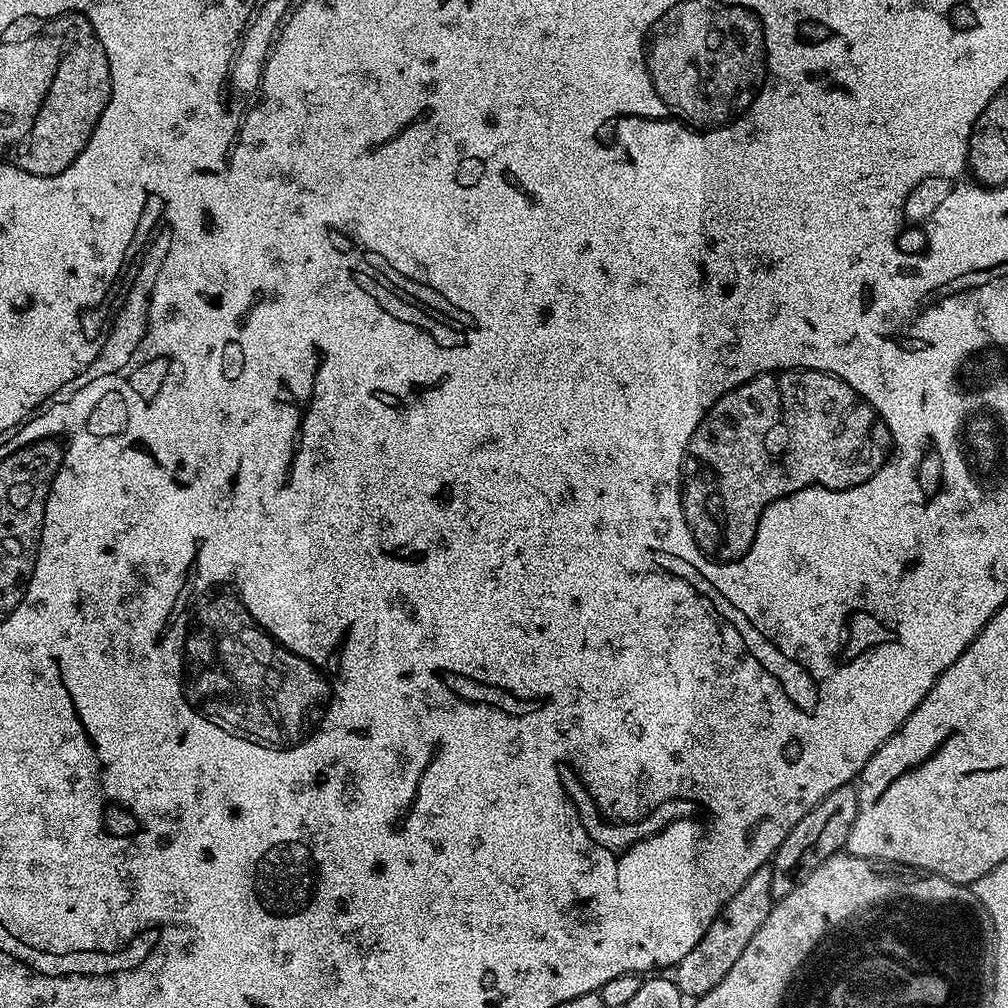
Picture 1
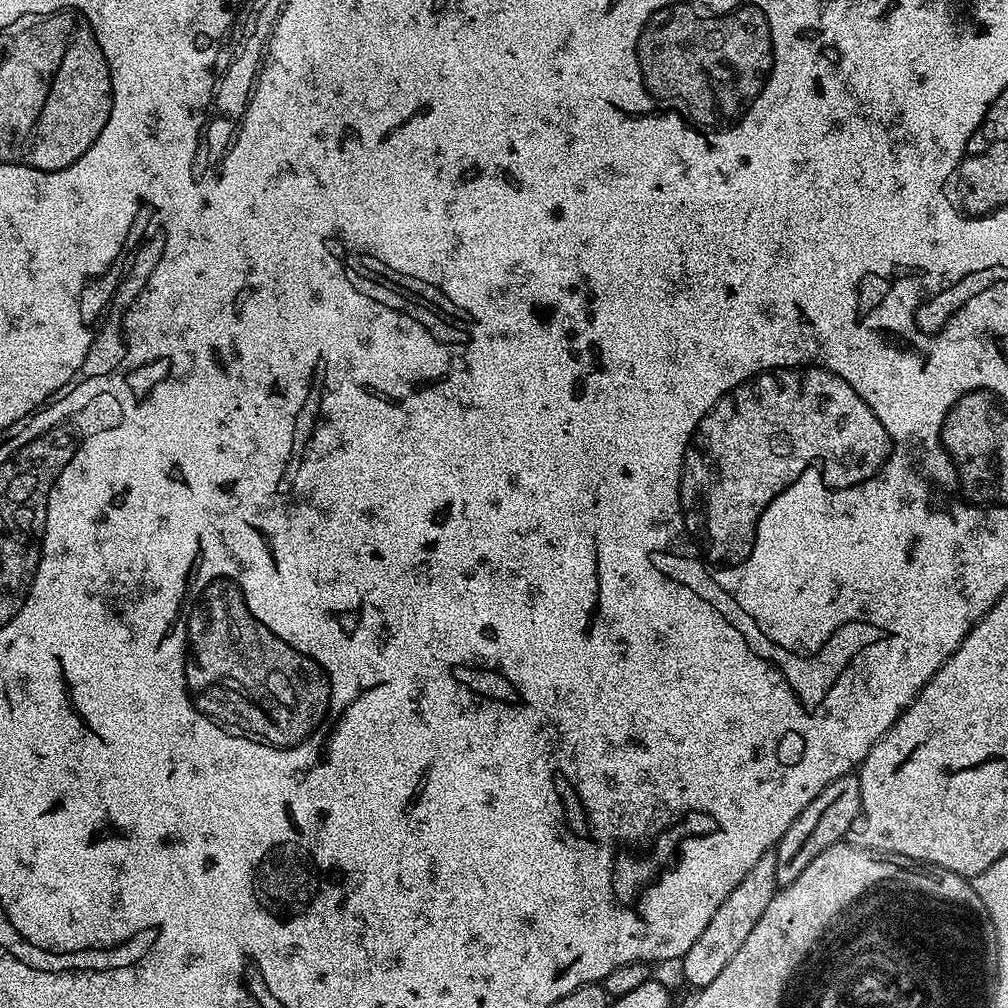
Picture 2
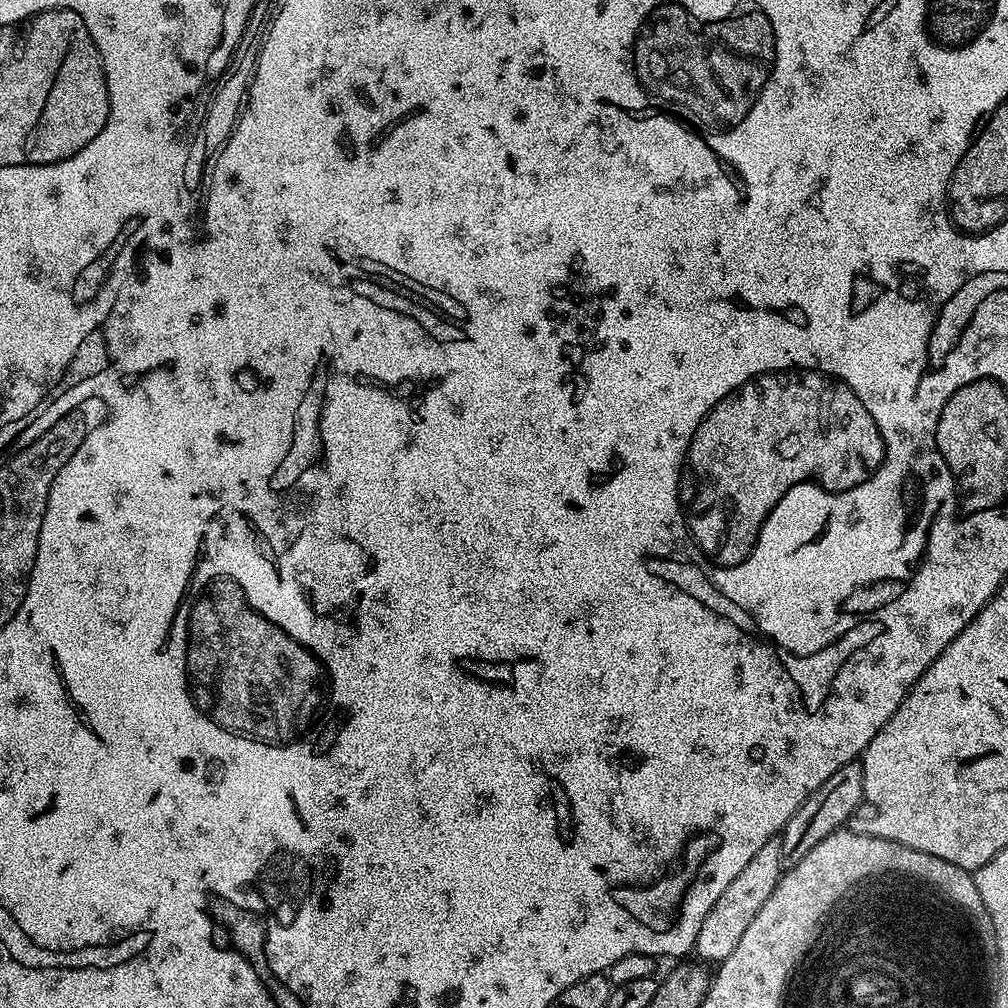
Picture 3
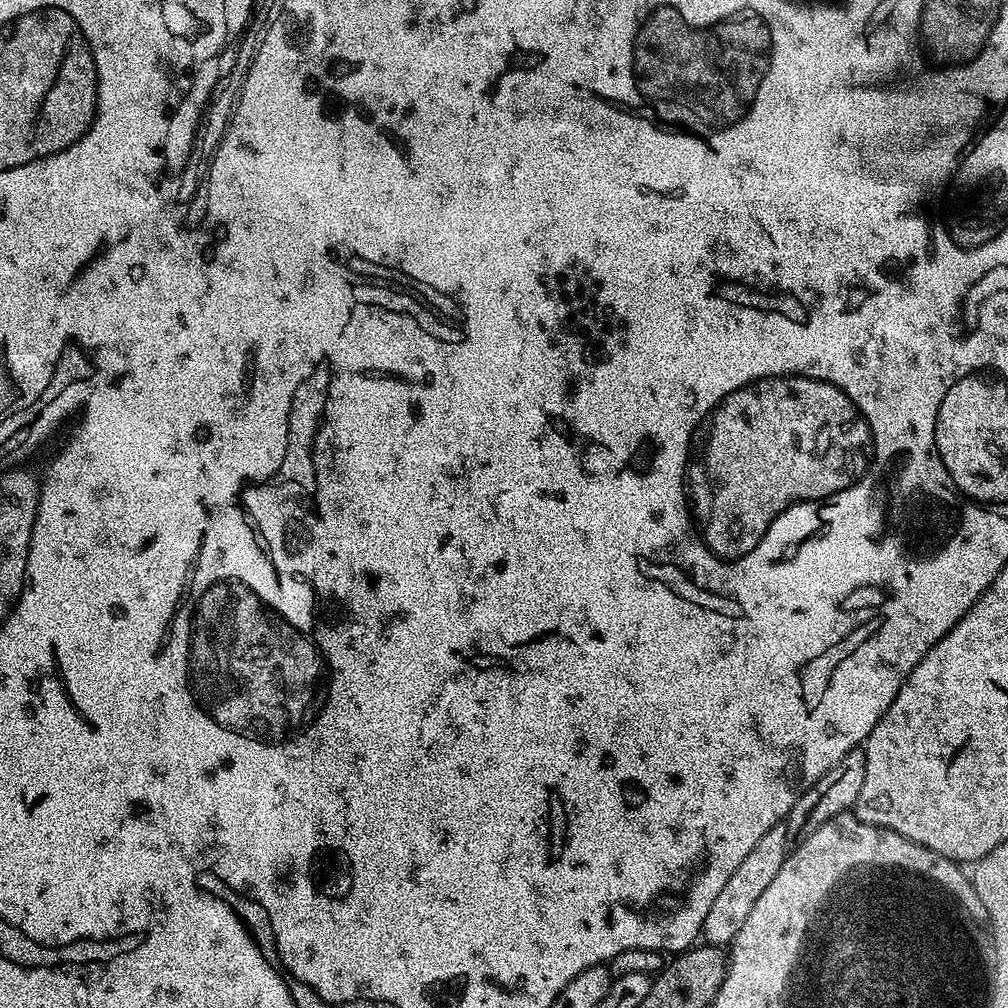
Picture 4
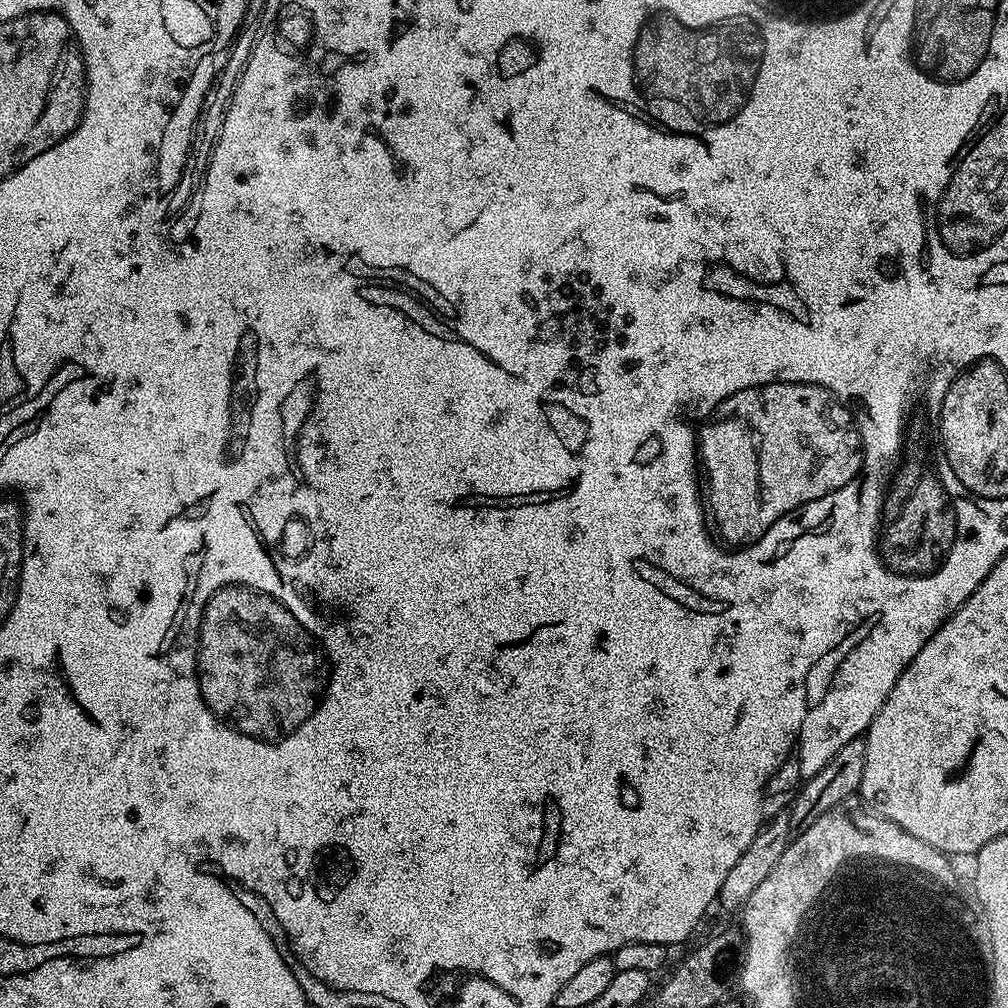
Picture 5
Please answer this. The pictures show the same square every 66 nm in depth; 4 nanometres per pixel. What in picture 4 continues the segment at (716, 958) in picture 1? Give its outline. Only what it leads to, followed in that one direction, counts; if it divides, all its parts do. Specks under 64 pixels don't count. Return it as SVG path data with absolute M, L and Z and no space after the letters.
M784 822L774 825L770 830L766 830L766 834L762 834L762 838L758 838L754 850L750 850L750 854L746 854L746 858L742 858L738 870L734 870L734 874L730 874L726 886L722 886L718 898L714 898L709 912L706 913L702 936L709 945L731 945L739 928L746 921L746 916L753 909L754 902L758 901L766 890L766 886L770 886L770 882L773 882L774 874L778 874L778 870L782 870L789 851L786 842L786 823Z

